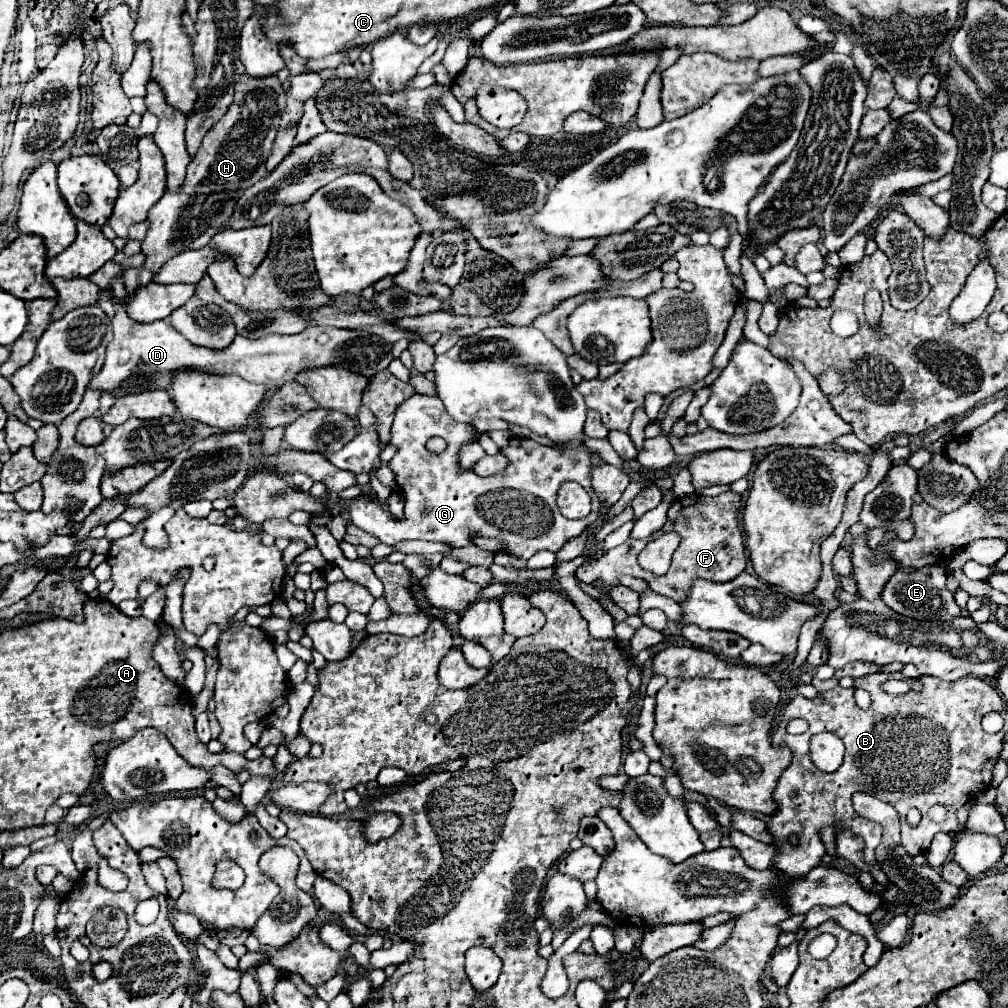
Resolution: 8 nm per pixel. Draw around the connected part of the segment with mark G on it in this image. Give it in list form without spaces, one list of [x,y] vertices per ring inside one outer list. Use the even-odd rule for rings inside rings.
[[[415,393],[403,401],[397,407],[391,425],[389,445],[397,447],[397,453],[389,461],[389,467],[395,473],[399,491],[405,499],[405,519],[393,519],[380,502],[360,496],[349,505],[351,523],[387,545],[407,539],[423,539],[451,547],[467,547],[475,543],[475,537],[483,537],[501,541],[503,551],[509,555],[529,559],[537,551],[559,551],[565,541],[581,535],[587,525],[597,521],[599,500],[591,489],[589,457],[585,451],[559,451],[533,439],[513,437],[511,443],[501,449],[509,459],[507,469],[493,477],[479,477],[459,465],[459,451],[473,441],[473,433],[475,427],[455,423],[435,395],[429,397]],[[435,435],[447,441],[443,453],[431,453],[425,449],[425,441]],[[565,481],[581,483],[590,495],[591,513],[585,519],[573,521],[559,513],[555,497],[559,485]]]

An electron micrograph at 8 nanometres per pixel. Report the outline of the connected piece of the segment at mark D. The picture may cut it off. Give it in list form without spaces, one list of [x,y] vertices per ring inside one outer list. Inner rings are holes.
[[[123,272],[111,283],[111,290],[119,303],[114,304],[113,339],[107,345],[107,355],[101,371],[91,379],[89,387],[99,387],[99,391],[111,393],[113,399],[139,391],[169,389],[171,375],[183,367],[195,367],[195,371],[207,371],[209,375],[239,375],[249,383],[261,383],[269,387],[281,387],[287,381],[295,381],[299,371],[319,369],[319,367],[347,367],[363,377],[373,377],[375,373],[387,369],[391,363],[391,343],[385,343],[377,335],[355,329],[337,329],[311,325],[295,335],[265,335],[259,339],[247,339],[237,335],[231,347],[223,351],[207,349],[189,343],[179,335],[167,321],[155,323],[135,323],[125,309],[127,292],[123,283]]]

